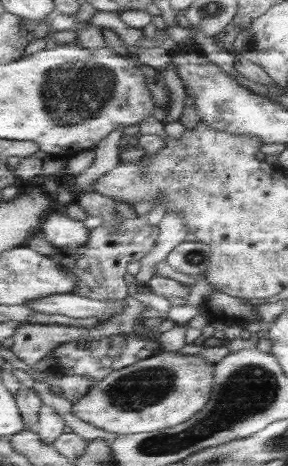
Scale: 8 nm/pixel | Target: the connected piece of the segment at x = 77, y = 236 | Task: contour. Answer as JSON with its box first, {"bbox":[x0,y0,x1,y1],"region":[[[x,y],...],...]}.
{"bbox":[44,210,91,249],"region":[[[63,210],[53,211],[44,222],[44,237],[57,248],[78,249],[88,243],[91,230],[82,221],[71,219]]]}

